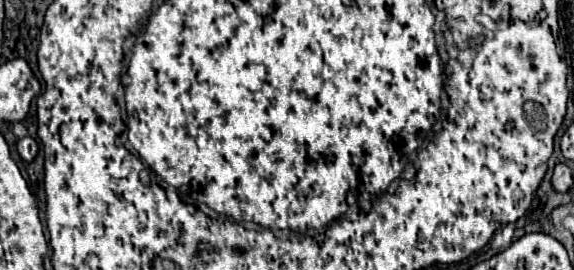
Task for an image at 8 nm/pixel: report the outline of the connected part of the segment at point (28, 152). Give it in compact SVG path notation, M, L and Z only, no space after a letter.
M23 137L23 139L17 141L17 151L19 151L23 161L33 161L35 155L37 155L37 149L39 149L37 141L31 139L31 137Z

